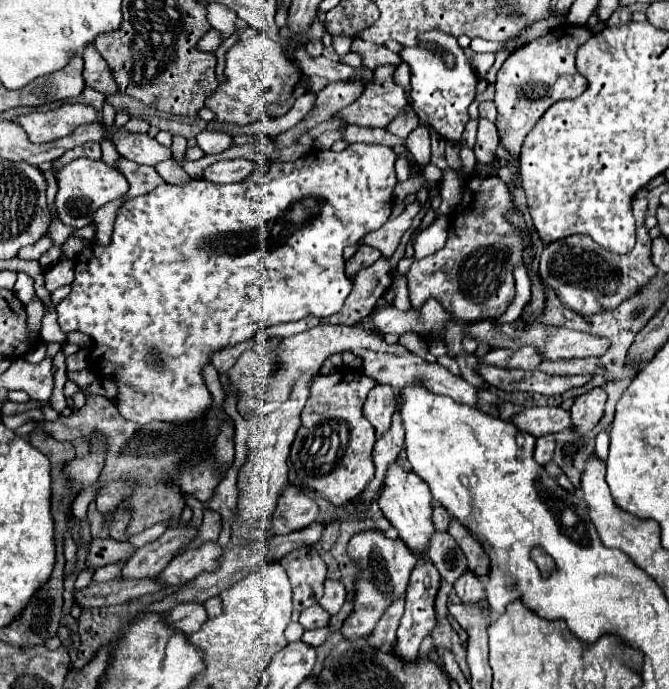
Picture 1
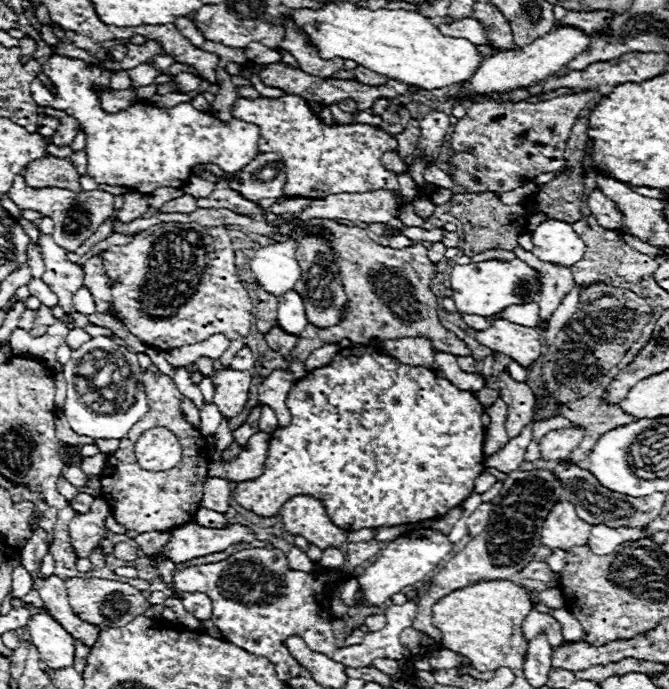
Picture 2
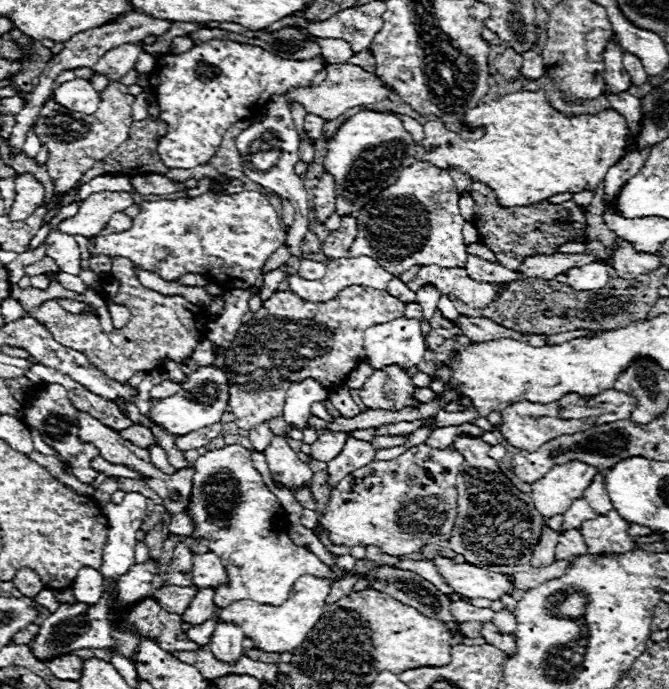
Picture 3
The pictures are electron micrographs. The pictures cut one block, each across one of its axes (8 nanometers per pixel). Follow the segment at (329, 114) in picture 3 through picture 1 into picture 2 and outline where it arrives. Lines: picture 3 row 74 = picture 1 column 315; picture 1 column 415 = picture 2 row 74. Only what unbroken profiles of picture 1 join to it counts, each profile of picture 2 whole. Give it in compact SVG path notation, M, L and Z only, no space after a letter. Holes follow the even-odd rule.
M358 66L358 68L354 68L352 72L354 72L354 80L356 80L356 82L360 82L360 84L380 86L380 84L388 82L388 78L386 78L386 76L380 76L380 74L376 74L376 72L372 72L372 70L364 68L364 66Z

